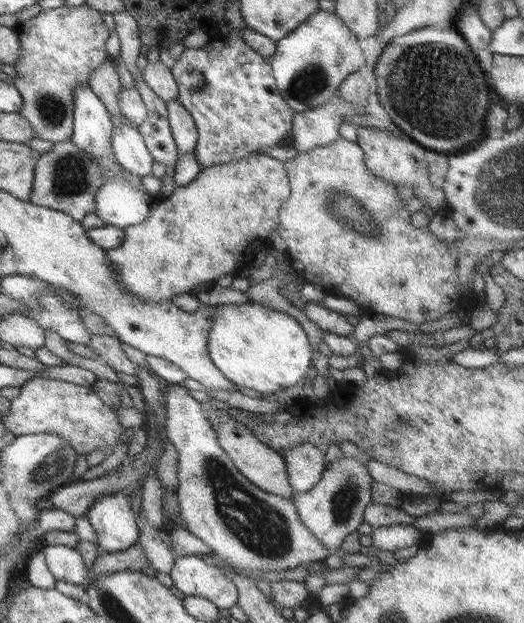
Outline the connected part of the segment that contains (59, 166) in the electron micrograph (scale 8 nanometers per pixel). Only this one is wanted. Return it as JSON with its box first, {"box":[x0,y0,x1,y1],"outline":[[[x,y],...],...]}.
{"box":[29,141,106,224],"outline":[[[61,141],[54,148],[41,154],[35,168],[33,189],[29,203],[57,210],[70,215],[78,224],[84,217],[96,210],[96,191],[102,187],[106,175],[91,157],[80,151],[71,142]]]}

